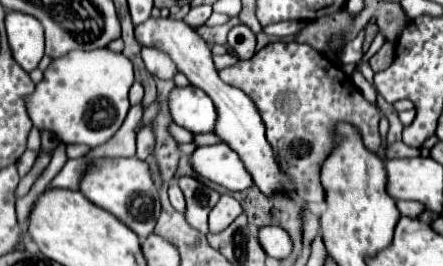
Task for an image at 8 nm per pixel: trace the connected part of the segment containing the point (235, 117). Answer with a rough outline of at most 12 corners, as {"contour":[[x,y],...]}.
{"contour":[[149,18],[141,46],[169,54],[215,102],[215,130],[269,198],[297,198],[257,106],[217,76],[189,24]]}

